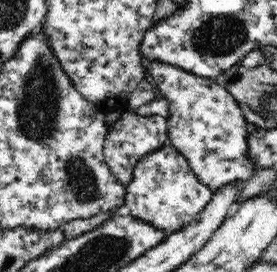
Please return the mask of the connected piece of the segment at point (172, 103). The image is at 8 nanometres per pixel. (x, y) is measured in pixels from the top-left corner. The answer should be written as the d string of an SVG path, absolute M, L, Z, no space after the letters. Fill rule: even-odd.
M161 61L149 62L147 71L151 73L157 84L157 93L167 100L168 143L175 147L176 152L187 158L190 170L197 176L197 179L211 188L211 193L219 191L227 184L246 182L257 171L257 165L254 165L255 157L251 155L246 132L247 121L233 95L222 85L217 82L213 83L213 78L201 77Z

